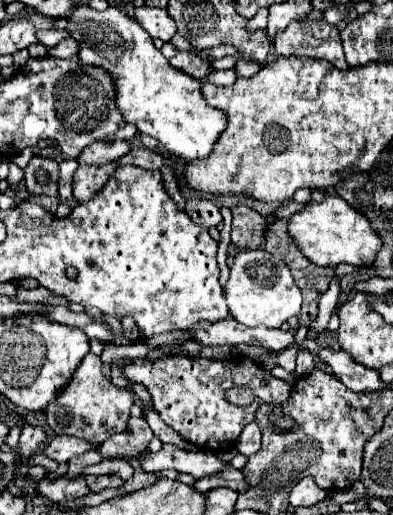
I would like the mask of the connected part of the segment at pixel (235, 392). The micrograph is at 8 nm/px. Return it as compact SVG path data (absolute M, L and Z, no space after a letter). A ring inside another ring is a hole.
M241 386L229 388L225 396L227 396L227 400L229 400L231 404L235 404L235 406L247 406L247 404L251 404L251 402L255 400L255 396L251 394L251 390L249 390L249 388L241 388Z

